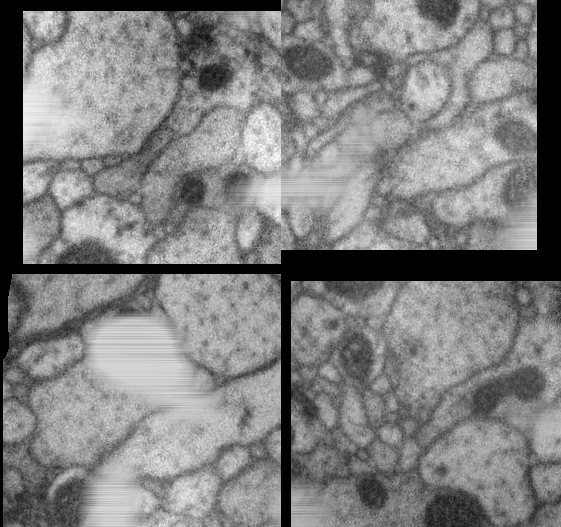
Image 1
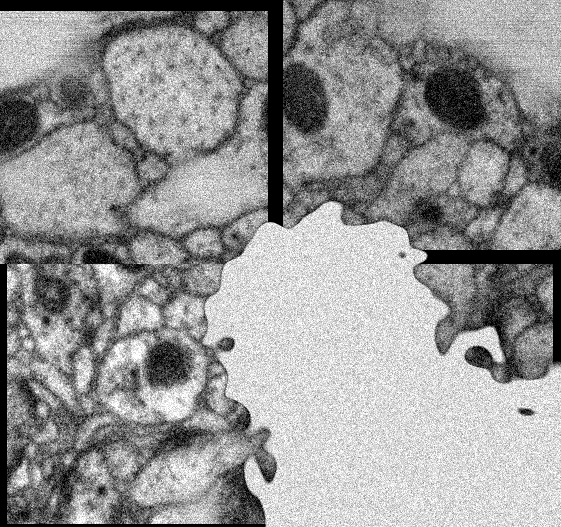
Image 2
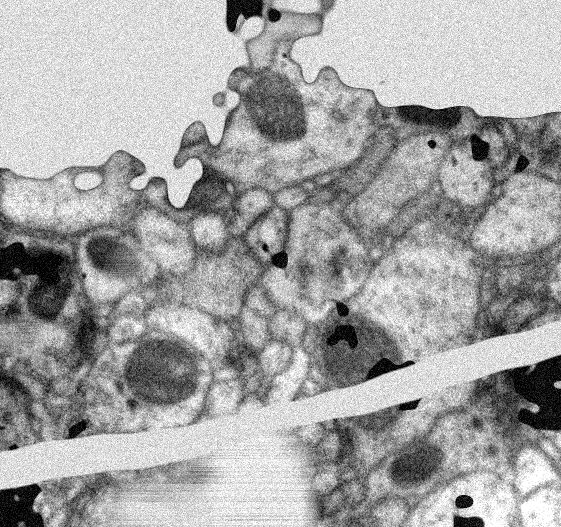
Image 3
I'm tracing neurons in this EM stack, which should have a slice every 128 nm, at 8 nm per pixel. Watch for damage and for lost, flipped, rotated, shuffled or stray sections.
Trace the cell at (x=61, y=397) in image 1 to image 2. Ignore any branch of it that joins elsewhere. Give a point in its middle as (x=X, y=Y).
(x=75, y=186)

